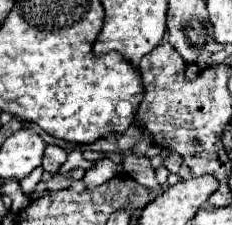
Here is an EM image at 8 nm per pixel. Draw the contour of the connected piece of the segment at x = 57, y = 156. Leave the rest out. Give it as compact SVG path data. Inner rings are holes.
M49 145L45 149L45 157L43 157L43 169L49 173L57 173L59 167L67 161L67 153L65 149L57 147L57 145Z

